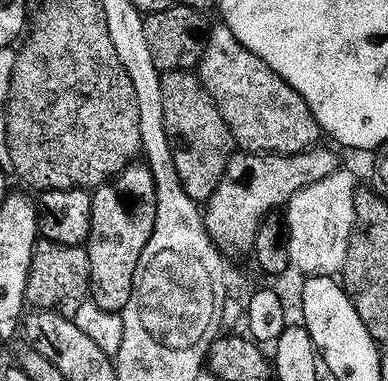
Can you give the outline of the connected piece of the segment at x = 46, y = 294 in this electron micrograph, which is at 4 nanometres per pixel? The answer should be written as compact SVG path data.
M38 238L27 270L25 302L39 311L58 311L72 317L89 293L89 258L84 246L59 245L50 239Z

